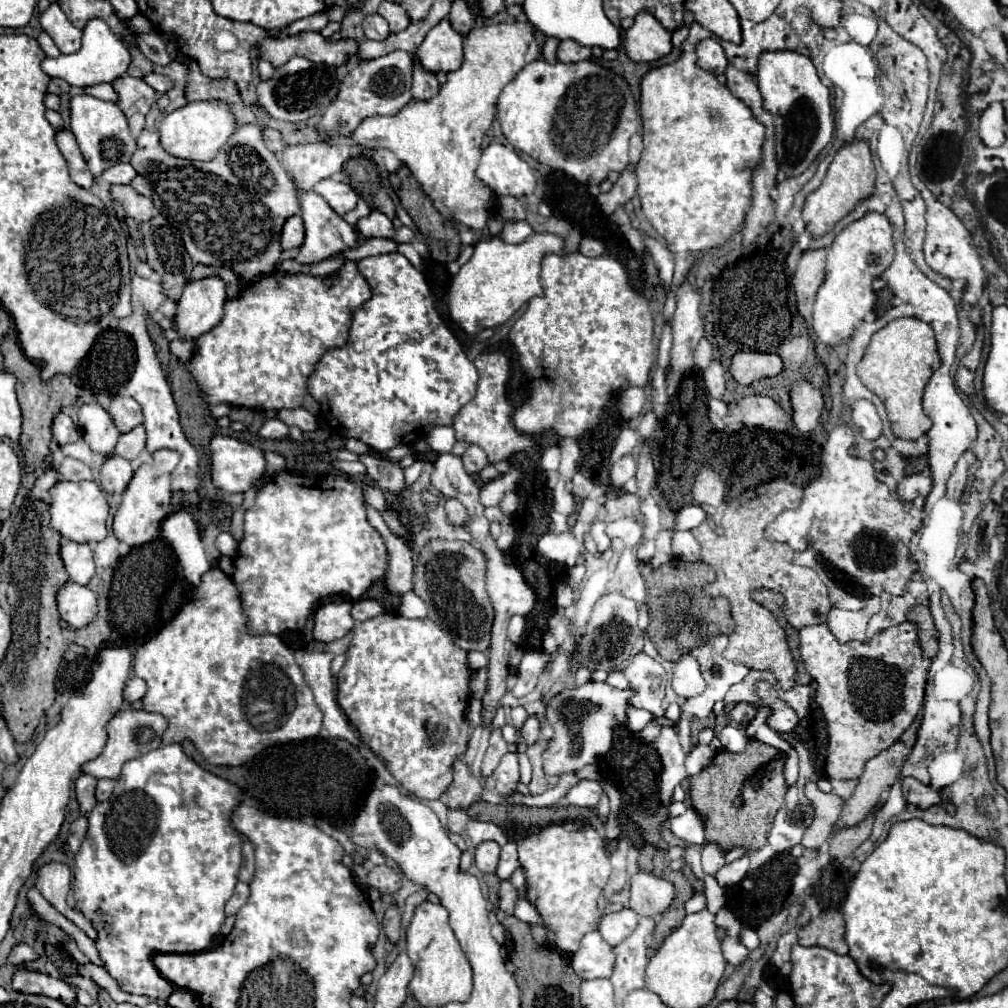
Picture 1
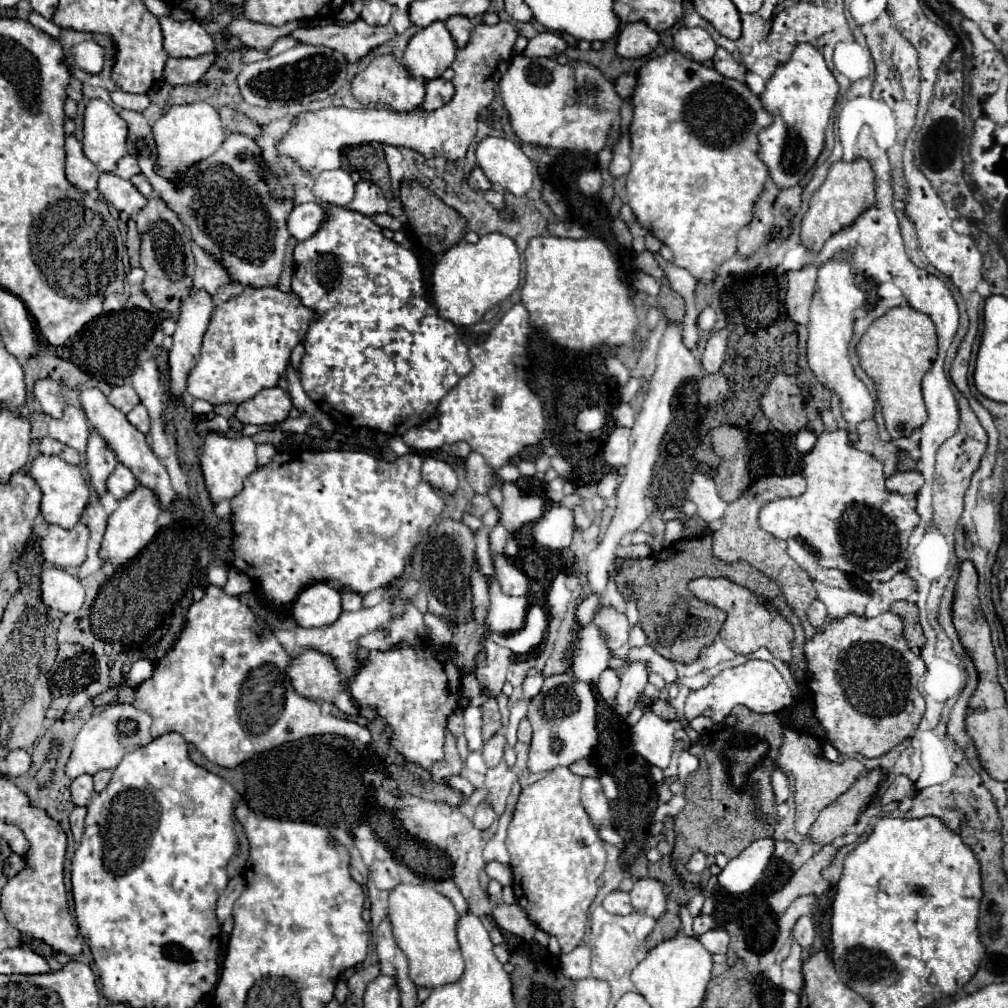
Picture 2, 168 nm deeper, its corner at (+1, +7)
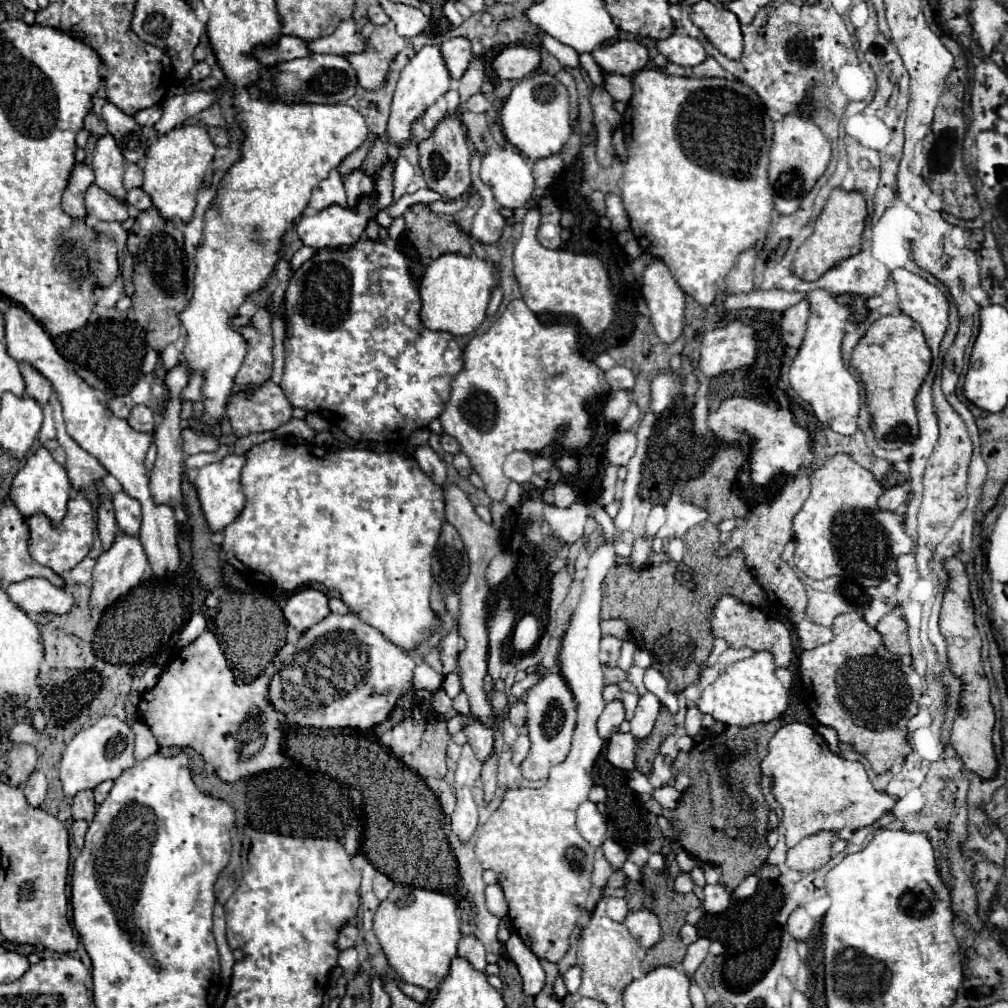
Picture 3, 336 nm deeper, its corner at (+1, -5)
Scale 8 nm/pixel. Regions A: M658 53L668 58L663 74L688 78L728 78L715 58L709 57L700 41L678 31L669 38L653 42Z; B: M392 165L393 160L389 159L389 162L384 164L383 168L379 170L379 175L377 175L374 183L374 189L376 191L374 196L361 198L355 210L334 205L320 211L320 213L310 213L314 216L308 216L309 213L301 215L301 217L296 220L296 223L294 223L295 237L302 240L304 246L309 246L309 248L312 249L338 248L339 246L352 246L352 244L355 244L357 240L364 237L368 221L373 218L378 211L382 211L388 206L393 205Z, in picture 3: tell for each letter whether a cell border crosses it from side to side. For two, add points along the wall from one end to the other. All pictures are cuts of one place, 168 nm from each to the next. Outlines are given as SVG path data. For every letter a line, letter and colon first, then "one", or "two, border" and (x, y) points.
A: two, border (708, 58), (695, 66), (680, 66), (672, 61), (668, 61)
B: one

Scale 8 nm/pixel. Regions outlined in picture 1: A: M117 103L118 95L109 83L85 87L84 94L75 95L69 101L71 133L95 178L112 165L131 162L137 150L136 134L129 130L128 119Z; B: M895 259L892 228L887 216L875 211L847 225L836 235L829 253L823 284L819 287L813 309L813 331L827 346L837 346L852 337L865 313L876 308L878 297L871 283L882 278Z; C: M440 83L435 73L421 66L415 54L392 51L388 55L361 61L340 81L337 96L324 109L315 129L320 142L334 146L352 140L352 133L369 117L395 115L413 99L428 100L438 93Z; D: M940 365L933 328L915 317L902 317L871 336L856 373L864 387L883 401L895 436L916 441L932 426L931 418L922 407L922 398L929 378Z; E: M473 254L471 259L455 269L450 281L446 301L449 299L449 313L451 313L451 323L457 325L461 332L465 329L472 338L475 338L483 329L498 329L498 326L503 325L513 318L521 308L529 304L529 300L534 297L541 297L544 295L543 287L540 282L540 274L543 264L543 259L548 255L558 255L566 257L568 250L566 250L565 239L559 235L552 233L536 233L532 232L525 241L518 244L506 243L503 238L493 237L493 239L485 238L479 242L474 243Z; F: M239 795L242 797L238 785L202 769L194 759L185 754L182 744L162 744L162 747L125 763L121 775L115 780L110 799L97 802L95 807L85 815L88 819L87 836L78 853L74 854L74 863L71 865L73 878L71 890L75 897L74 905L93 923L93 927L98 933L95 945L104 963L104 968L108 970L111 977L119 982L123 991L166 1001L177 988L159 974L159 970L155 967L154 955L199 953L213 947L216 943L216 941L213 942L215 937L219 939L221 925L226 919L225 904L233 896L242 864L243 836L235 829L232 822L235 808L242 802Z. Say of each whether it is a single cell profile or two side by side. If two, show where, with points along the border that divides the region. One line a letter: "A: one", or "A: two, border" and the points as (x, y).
A: two, border (84, 94), (91, 94), (103, 100), (110, 100), (116, 103)
B: one
C: two, border (415, 57), (413, 59), (410, 86), (413, 98)
D: one
E: one
F: one

